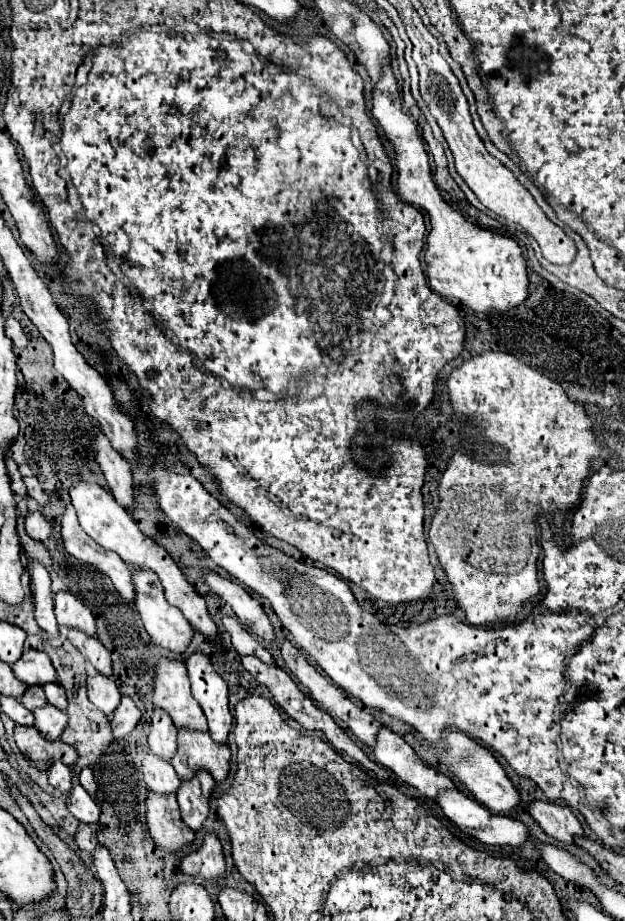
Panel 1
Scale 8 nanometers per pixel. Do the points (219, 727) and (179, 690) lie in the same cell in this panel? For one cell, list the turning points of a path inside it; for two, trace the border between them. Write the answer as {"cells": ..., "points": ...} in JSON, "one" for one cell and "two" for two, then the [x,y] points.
{"cells":"two","points":[[185,662],[192,693],[199,706],[201,706],[202,713],[205,713],[208,731]]}

